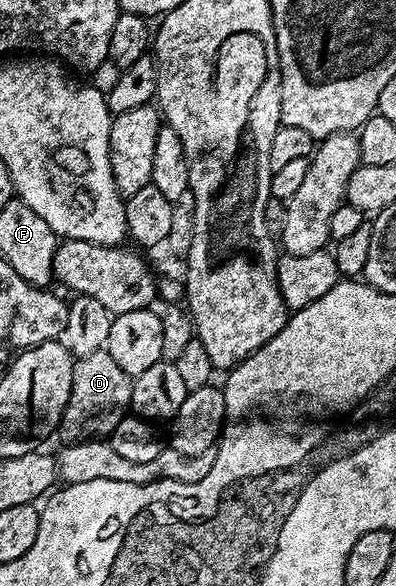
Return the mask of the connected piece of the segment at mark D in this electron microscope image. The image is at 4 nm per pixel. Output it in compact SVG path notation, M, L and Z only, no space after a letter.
M108 349L96 350L91 356L78 358L73 363L73 383L71 396L61 413L60 434L65 436L64 441L76 444L88 439L101 426L101 421L112 410L120 406L128 407L133 396L133 378L127 373L116 358L109 355Z

